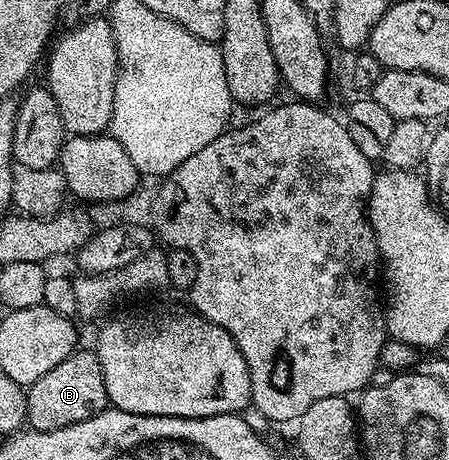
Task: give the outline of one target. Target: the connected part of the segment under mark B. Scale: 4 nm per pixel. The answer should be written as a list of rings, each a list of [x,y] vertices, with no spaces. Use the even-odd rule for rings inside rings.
[[[85,347],[79,348],[64,363],[56,363],[52,371],[40,375],[36,383],[25,390],[26,420],[29,428],[40,431],[56,431],[60,427],[72,427],[72,423],[80,423],[97,413],[103,413],[108,407],[106,388],[104,387],[104,371],[98,362],[97,352],[90,353]]]

